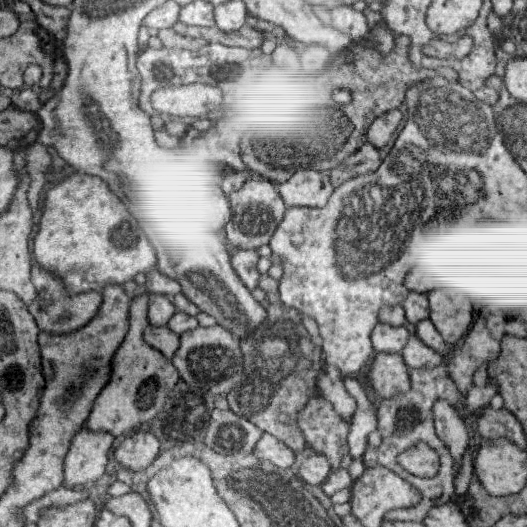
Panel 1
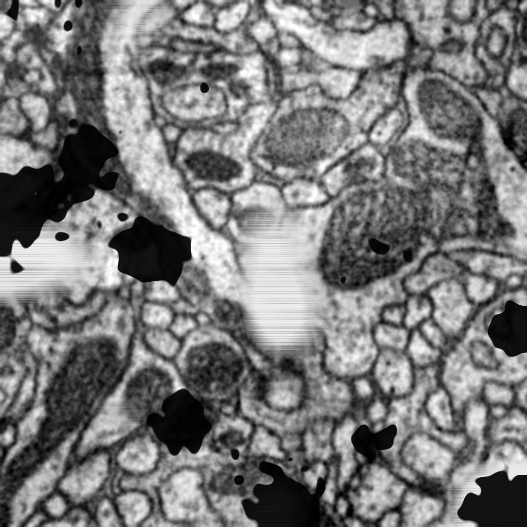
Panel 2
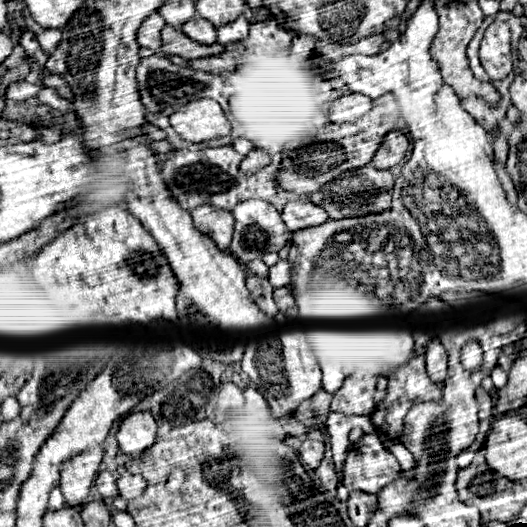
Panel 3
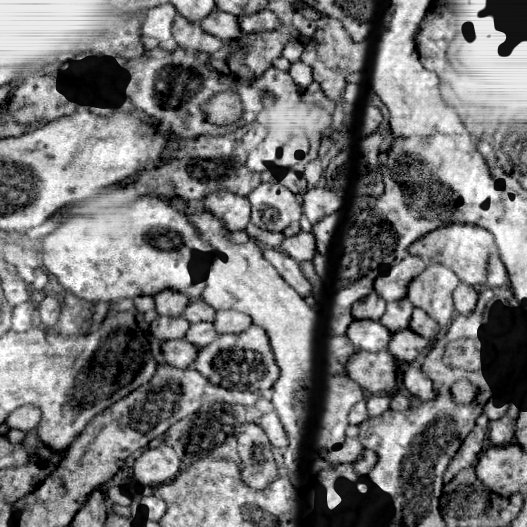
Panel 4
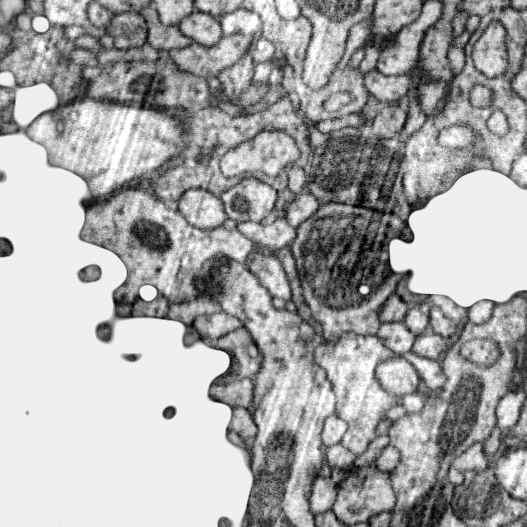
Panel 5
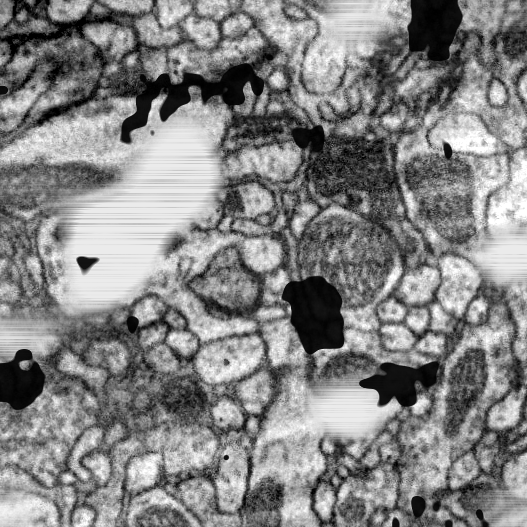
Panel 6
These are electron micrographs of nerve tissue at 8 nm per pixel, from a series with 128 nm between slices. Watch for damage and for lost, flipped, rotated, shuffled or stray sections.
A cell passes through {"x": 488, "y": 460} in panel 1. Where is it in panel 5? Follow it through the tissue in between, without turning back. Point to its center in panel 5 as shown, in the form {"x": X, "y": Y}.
{"x": 525, "y": 472}

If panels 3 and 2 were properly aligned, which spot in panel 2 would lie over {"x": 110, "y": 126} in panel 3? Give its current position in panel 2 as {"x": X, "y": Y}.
{"x": 109, "y": 112}

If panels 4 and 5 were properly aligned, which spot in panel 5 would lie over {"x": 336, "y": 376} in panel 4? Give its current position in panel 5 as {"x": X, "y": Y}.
{"x": 367, "y": 379}

